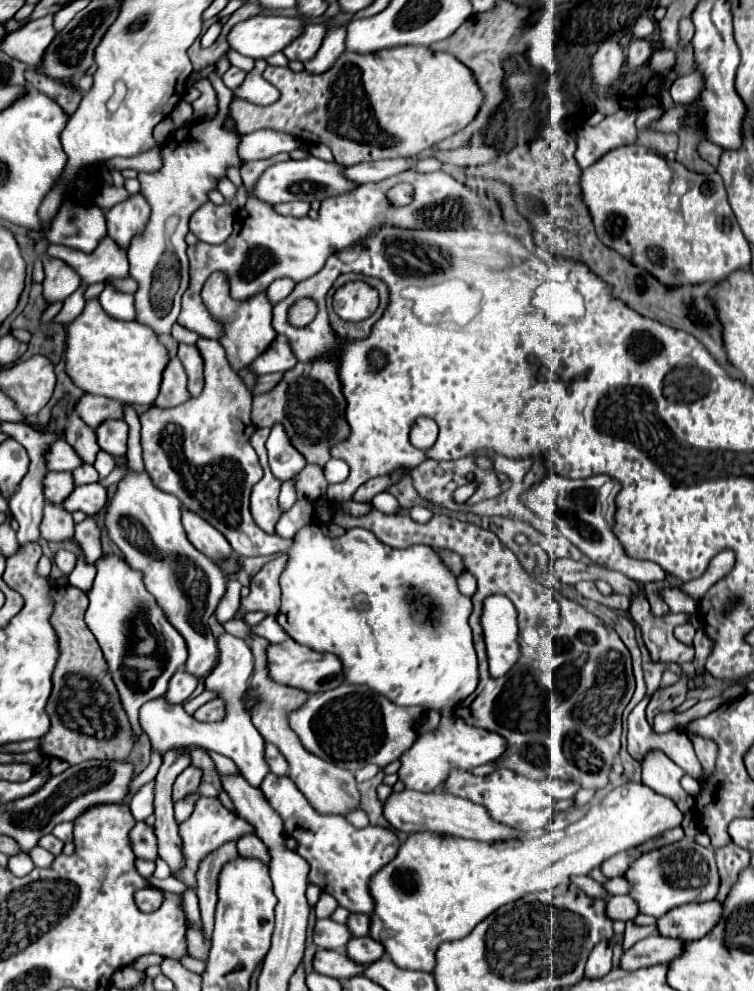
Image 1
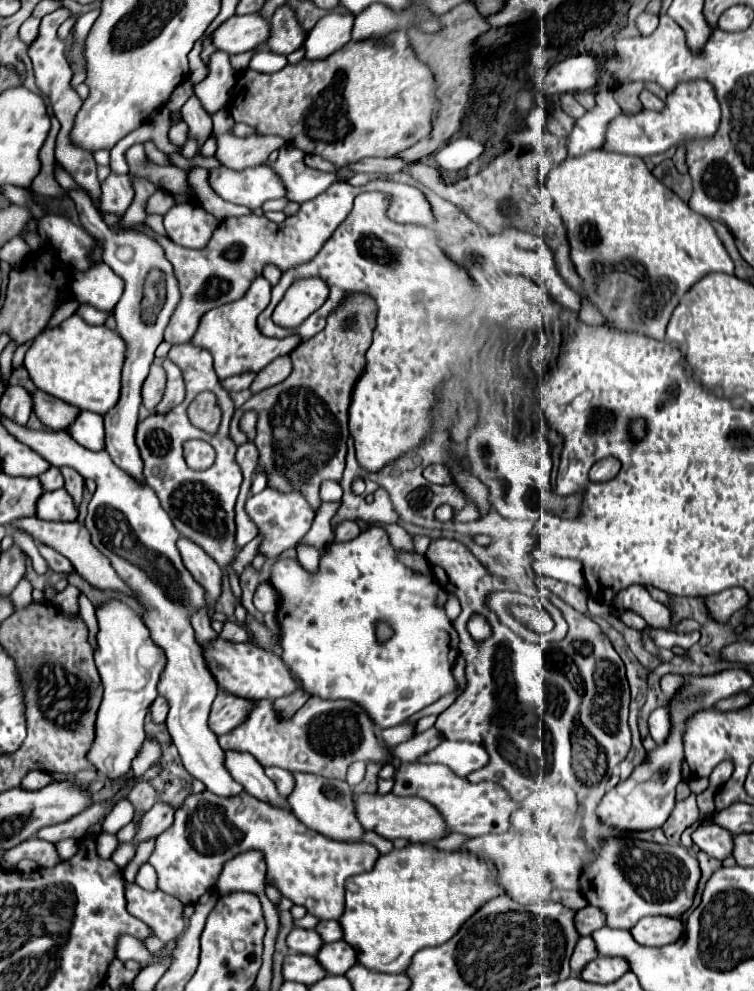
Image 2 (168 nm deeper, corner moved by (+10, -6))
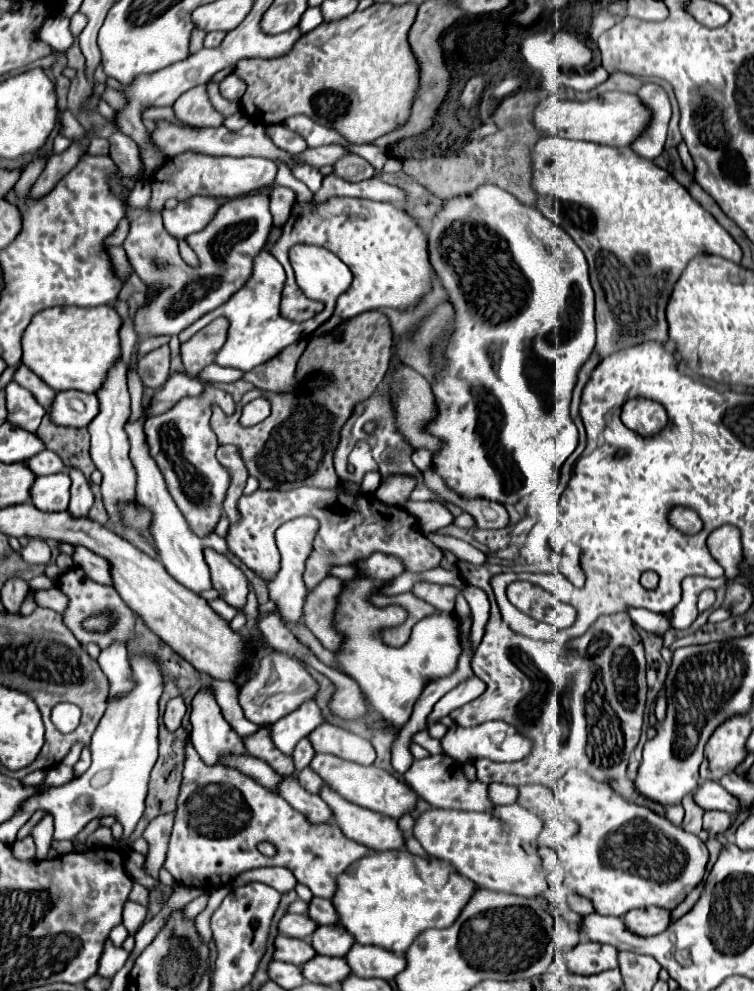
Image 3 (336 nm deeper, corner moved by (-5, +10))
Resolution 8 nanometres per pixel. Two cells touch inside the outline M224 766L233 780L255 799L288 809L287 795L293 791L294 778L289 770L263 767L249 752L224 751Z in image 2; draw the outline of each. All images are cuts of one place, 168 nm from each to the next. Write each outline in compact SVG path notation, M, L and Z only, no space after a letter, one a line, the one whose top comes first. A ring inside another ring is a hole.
M224 751L224 766L233 780L255 799L289 808L286 798L281 797L273 780L266 776L263 765L249 752Z
M266 766L264 772L268 778L273 780L281 797L287 799L287 795L293 791L295 786L292 773L277 766Z

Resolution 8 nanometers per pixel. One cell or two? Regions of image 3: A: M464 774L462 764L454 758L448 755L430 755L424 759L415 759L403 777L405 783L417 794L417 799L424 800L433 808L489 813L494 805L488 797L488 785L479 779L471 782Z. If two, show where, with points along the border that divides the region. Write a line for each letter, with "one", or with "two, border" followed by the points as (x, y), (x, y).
A: one

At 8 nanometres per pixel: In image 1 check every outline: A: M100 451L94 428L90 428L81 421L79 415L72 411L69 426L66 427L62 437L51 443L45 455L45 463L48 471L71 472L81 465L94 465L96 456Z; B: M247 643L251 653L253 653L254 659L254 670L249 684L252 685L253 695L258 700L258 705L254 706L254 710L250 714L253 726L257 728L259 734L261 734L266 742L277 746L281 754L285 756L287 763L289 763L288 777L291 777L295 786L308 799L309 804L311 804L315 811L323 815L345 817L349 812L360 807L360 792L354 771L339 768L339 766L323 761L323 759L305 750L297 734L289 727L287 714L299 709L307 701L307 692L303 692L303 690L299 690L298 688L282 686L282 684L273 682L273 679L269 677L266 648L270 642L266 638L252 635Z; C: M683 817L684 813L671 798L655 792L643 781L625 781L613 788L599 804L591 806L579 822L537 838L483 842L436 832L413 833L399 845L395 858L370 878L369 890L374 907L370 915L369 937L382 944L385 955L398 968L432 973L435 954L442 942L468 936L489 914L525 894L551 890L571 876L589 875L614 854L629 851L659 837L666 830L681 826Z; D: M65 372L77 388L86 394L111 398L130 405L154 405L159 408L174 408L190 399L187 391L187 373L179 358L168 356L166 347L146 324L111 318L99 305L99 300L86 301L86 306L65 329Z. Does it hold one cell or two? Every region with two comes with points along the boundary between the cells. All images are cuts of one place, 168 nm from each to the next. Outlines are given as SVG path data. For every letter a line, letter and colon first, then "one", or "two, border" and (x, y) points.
A: two, border (61, 437), (75, 451), (83, 464)
B: one
C: one
D: two, border (170, 358), (162, 371), (158, 393), (153, 401), (154, 404)

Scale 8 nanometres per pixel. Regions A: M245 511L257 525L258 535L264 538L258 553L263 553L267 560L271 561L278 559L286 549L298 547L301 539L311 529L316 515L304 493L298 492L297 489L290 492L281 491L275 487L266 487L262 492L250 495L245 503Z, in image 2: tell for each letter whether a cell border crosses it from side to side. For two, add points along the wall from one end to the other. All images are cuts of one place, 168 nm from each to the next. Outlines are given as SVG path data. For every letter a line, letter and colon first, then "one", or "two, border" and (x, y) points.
A: one

